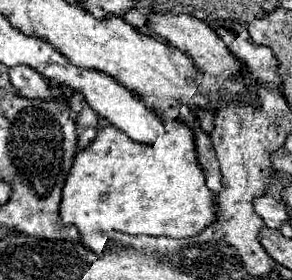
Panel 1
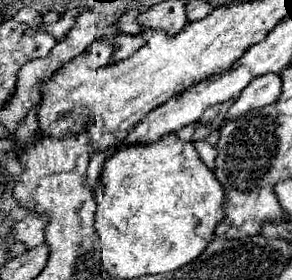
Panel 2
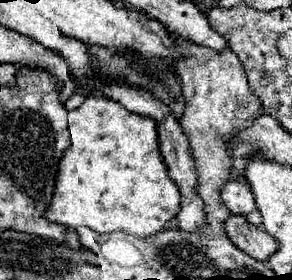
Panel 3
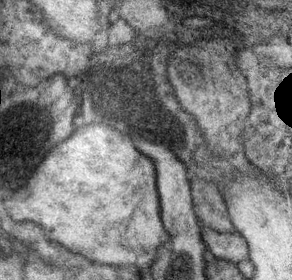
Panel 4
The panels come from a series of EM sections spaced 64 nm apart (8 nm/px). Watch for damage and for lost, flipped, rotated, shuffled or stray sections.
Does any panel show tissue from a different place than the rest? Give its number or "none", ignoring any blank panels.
none

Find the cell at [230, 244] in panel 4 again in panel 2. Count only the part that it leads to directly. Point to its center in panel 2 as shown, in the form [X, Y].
[29, 230]

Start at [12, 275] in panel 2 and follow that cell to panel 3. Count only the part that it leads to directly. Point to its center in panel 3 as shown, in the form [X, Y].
[255, 241]

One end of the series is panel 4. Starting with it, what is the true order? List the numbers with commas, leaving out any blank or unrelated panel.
4, 3, 1, 2

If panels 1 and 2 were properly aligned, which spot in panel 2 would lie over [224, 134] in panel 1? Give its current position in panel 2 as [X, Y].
[81, 137]

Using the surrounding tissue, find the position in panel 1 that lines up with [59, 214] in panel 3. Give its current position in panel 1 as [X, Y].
[63, 217]

